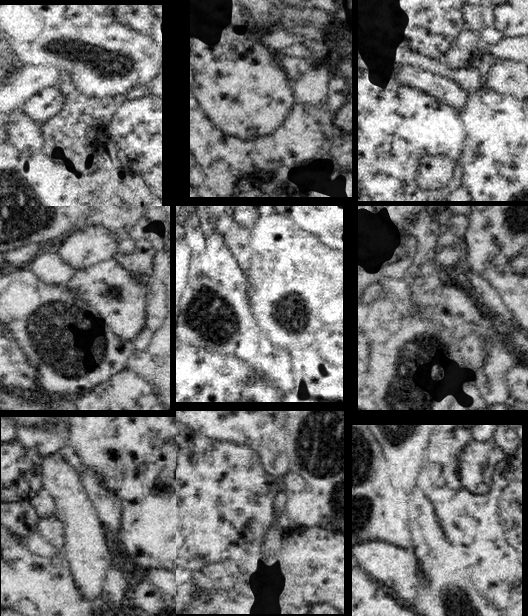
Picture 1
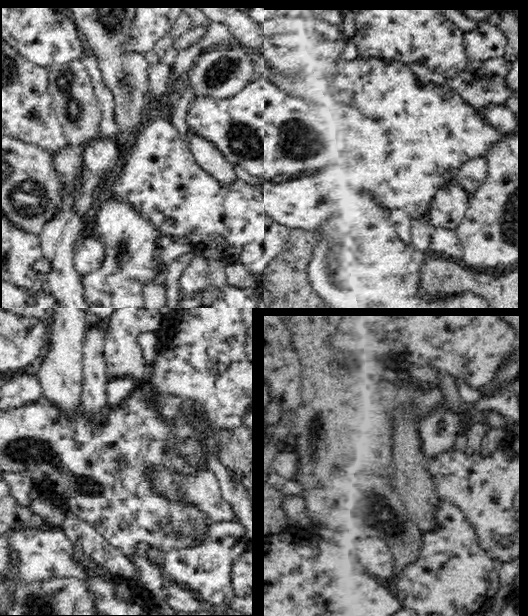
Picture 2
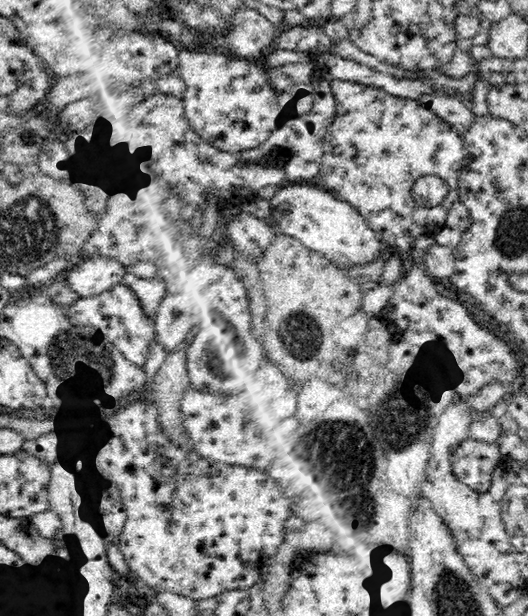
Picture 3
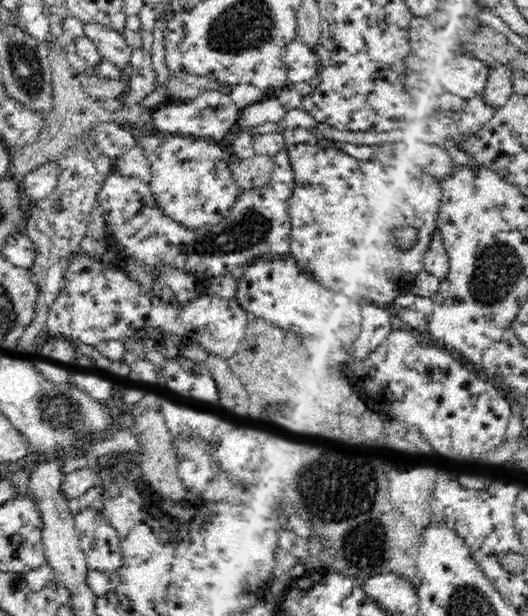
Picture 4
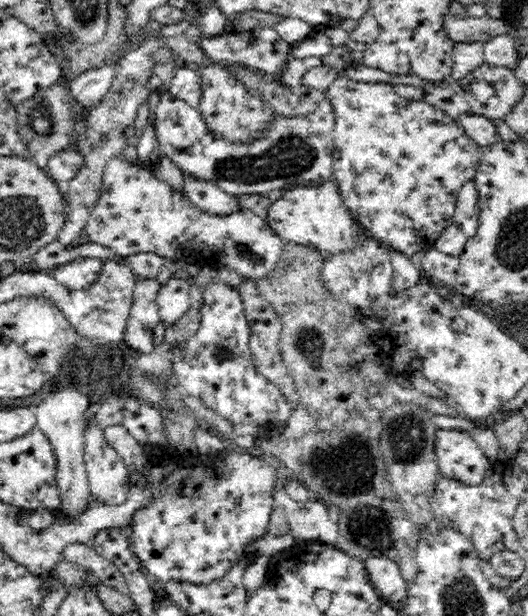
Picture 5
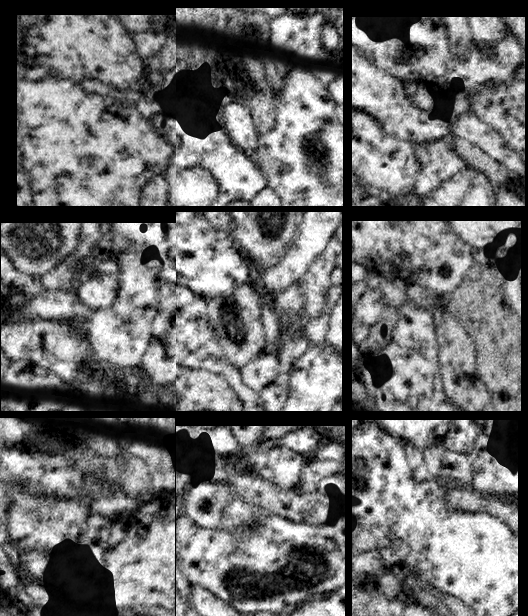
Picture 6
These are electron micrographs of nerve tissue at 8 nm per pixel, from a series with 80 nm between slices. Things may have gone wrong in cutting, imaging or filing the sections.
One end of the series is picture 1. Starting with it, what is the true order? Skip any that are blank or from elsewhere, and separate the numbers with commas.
1, 3, 4, 5, 6, 2

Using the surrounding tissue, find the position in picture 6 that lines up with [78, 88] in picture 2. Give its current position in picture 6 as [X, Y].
[245, 310]

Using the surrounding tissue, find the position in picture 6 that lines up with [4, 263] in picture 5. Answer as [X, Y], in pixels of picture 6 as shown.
[27, 280]

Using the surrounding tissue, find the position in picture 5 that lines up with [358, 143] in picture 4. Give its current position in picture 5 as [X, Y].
[402, 85]

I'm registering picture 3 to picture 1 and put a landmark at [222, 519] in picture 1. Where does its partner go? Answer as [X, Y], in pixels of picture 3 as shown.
[232, 548]

